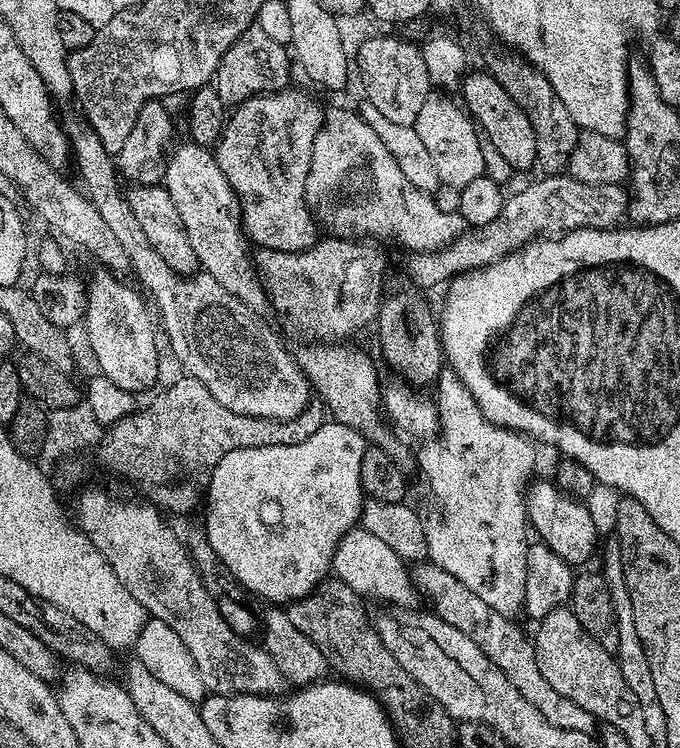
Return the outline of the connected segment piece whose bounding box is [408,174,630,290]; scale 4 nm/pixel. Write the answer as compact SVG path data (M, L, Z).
M544 174L539 178L541 180L526 185L521 192L509 195L502 206L502 214L498 214L494 222L461 231L457 240L435 252L412 252L408 260L411 283L421 290L429 290L462 272L498 262L537 238L555 238L573 232L575 228L607 230L617 227L625 219L630 196L619 184L587 184L567 174Z

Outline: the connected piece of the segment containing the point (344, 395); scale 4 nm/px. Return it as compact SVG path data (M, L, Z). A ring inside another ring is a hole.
M308 342L294 359L301 376L310 385L311 391L320 395L322 403L337 424L345 424L361 432L365 441L385 452L395 453L397 437L393 429L382 419L382 383L376 378L371 360L362 352L351 352L340 342Z

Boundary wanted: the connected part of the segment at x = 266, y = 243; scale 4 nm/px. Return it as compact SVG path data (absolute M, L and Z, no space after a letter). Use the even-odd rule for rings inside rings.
M289 86L281 92L265 92L263 96L252 96L246 102L235 105L214 145L216 162L240 203L242 231L260 250L301 252L312 247L318 239L318 225L304 201L304 182L308 177L314 138L322 123L322 108L306 93L295 92L294 88Z

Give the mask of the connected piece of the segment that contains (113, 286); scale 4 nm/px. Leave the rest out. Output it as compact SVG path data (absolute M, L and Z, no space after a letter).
M98 271L100 272L93 274L92 281L88 280L86 284L86 303L82 308L83 335L86 337L91 359L96 360L100 367L97 368L99 375L105 376L110 383L124 392L139 394L156 380L157 329L154 327L149 305L148 308L144 305L145 297L131 283L128 285L115 280L117 277L111 271Z

